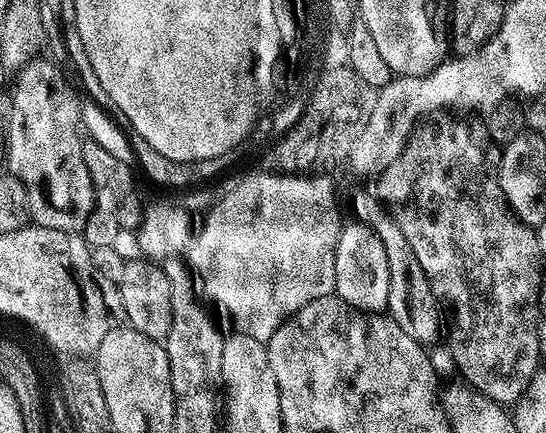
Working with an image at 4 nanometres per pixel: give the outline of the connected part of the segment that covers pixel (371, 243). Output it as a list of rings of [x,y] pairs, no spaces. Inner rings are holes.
[[[359,221],[345,222],[340,228],[338,249],[334,257],[335,295],[346,305],[359,311],[384,313],[390,297],[390,265],[386,265],[386,249],[370,228]]]

